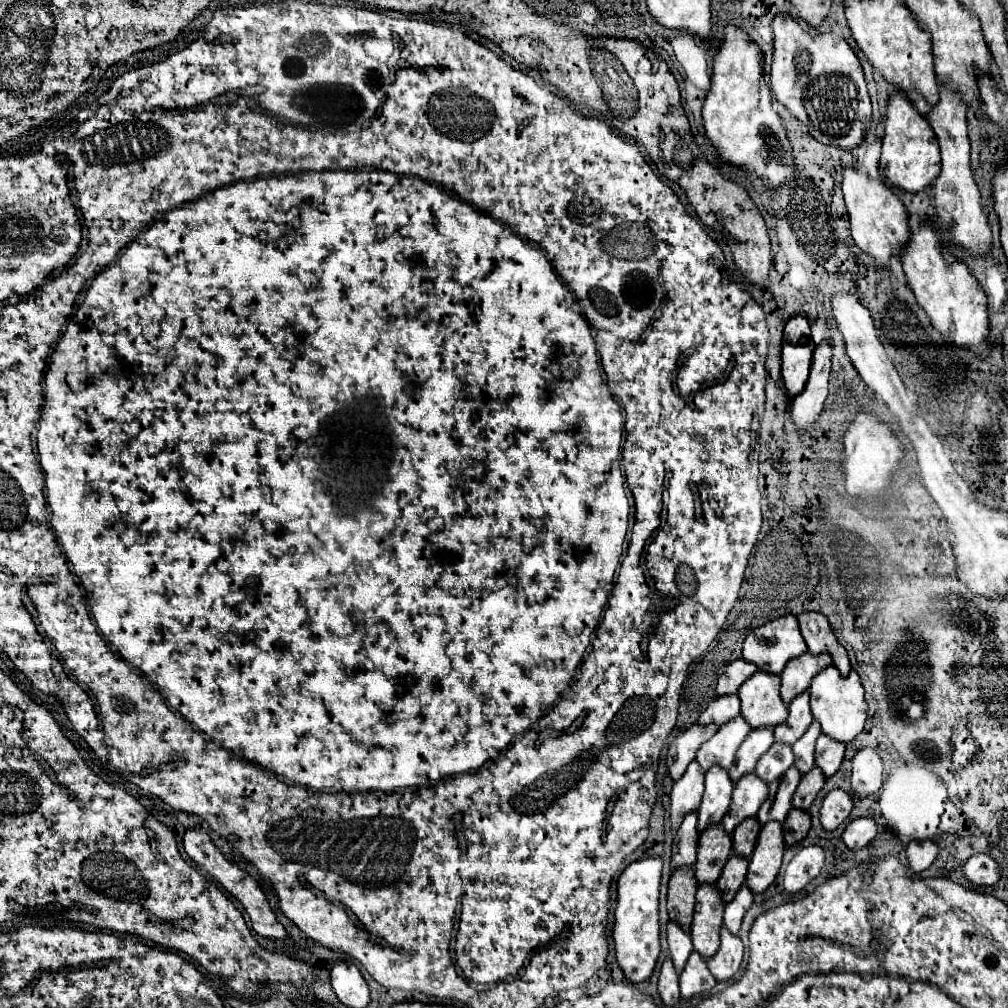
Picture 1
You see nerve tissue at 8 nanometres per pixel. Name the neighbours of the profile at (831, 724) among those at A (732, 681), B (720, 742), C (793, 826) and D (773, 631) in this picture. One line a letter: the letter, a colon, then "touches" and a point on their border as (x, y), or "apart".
A: apart
B: apart
C: apart
D: apart

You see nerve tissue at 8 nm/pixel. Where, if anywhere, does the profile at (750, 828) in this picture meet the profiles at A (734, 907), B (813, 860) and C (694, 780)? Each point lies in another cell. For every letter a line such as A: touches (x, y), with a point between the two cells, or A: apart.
A: apart
B: apart
C: apart

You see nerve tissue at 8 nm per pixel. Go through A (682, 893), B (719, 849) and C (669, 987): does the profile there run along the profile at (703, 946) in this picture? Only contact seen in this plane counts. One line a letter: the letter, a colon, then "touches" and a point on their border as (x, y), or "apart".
A: touches (693, 908)
B: touches (706, 883)
C: apart

